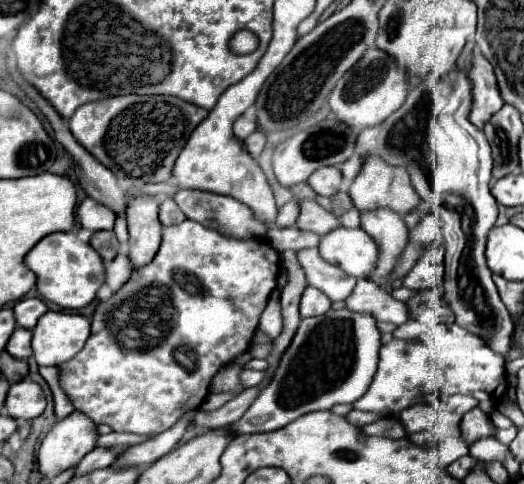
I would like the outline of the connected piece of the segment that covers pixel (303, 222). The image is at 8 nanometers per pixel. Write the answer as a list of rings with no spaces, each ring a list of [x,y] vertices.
[[[299,200],[299,204],[301,204],[301,214],[297,218],[297,228],[323,236],[341,226],[339,218],[333,212],[321,208],[315,200]]]

